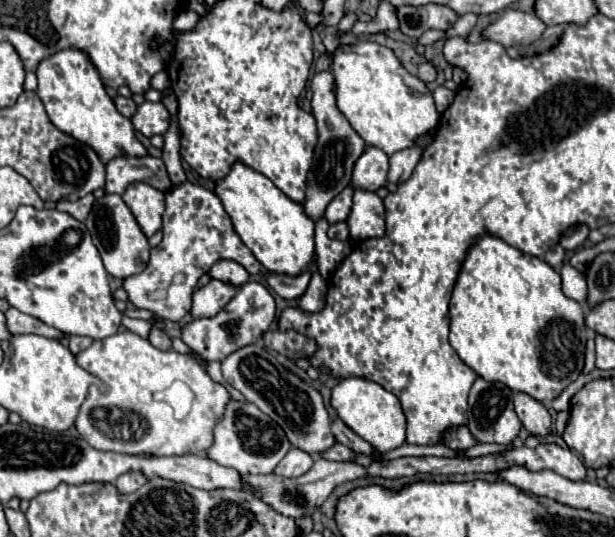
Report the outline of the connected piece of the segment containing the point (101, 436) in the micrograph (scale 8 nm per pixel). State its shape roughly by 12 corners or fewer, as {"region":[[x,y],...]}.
{"region":[[122,330],[76,354],[76,430],[124,454],[200,454],[230,394]]}

